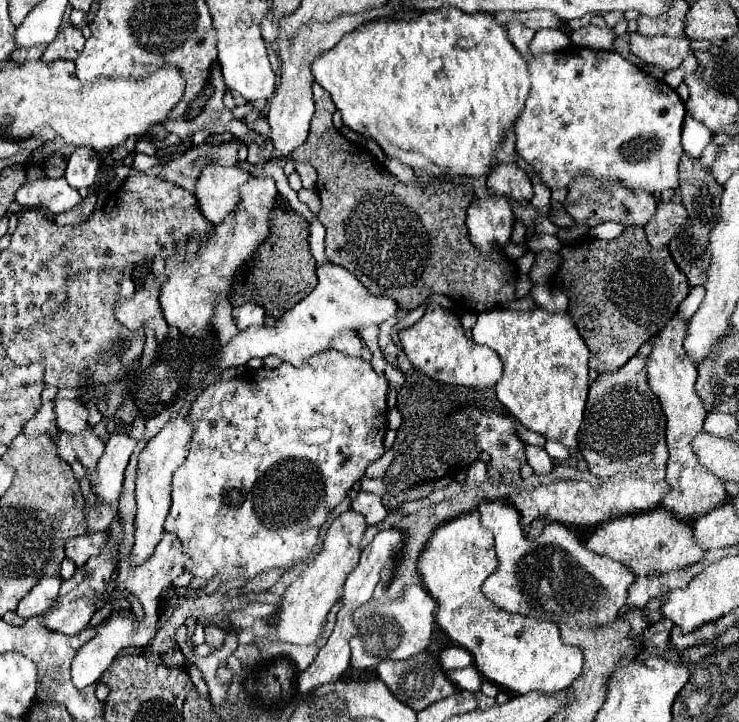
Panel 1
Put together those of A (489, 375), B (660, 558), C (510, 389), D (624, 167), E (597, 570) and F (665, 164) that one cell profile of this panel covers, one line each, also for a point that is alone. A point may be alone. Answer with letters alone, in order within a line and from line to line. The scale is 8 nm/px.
A
B
C
D F
E

